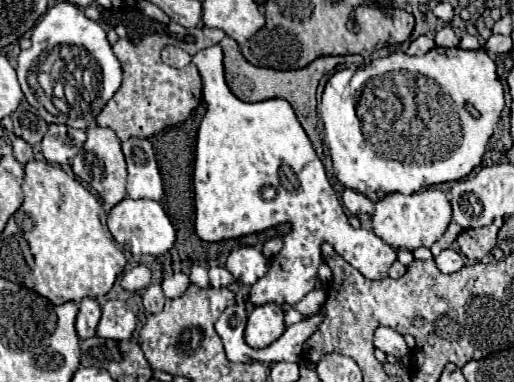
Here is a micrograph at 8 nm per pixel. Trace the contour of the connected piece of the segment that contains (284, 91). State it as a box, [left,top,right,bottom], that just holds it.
[220,38,364,156]

